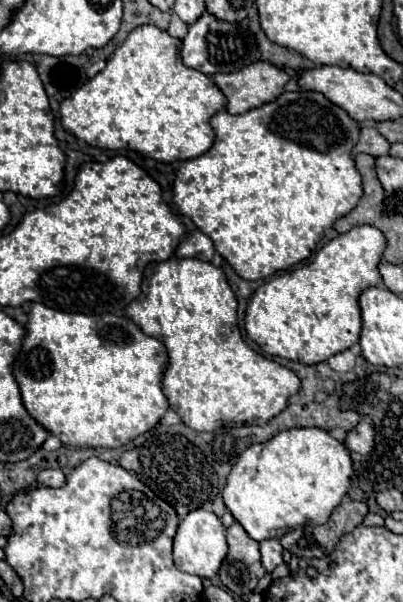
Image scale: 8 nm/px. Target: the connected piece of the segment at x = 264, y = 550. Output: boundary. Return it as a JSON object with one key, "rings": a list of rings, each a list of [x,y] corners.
{"rings":[[[265,539],[259,543],[261,551],[261,563],[263,567],[271,573],[279,563],[283,563],[283,547],[279,545],[277,539]]]}

